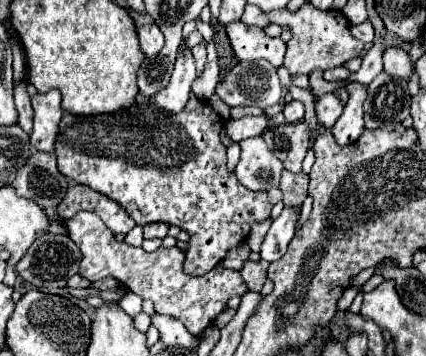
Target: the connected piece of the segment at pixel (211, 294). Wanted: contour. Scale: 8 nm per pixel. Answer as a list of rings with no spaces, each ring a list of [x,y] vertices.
[[[78,212],[72,220],[66,220],[68,236],[78,244],[84,258],[80,264],[80,274],[92,282],[102,278],[114,278],[132,294],[138,294],[144,300],[152,300],[158,314],[168,314],[180,320],[186,330],[202,340],[202,334],[208,326],[214,324],[216,316],[226,310],[228,300],[234,296],[242,296],[248,292],[248,286],[242,282],[240,272],[228,270],[222,264],[214,266],[204,276],[186,276],[182,272],[182,262],[186,258],[186,250],[158,248],[156,252],[144,252],[142,248],[128,246],[126,242],[118,242],[114,234],[104,226],[104,222],[92,212]]]

